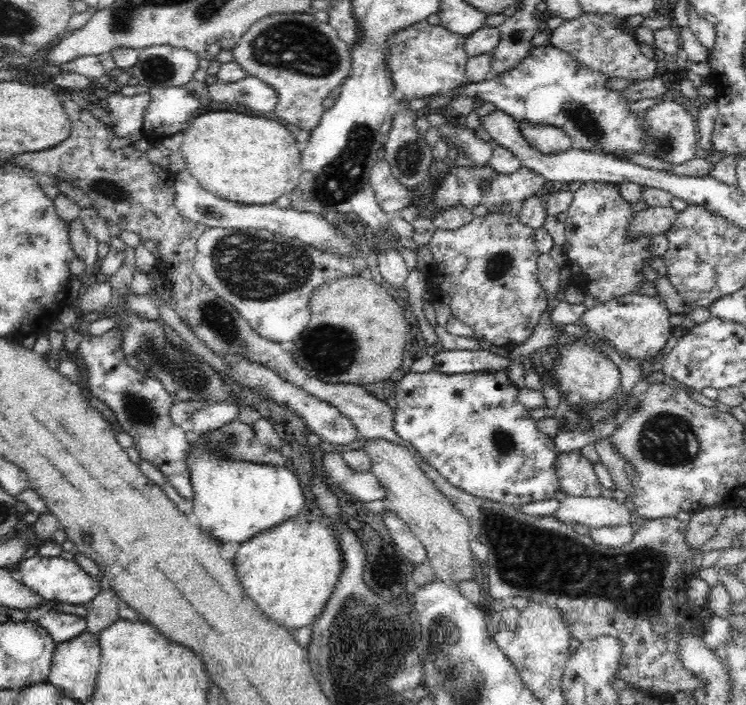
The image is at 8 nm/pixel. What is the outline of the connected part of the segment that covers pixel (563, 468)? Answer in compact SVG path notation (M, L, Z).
M580 450L559 453L554 468L561 490L577 497L598 498L605 493L593 465Z

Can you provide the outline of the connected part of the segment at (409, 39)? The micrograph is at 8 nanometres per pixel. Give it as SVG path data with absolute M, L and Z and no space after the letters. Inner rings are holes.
M426 19L394 34L388 40L386 50L386 63L399 99L430 97L461 86L465 82L464 70L468 59L463 36L450 32L441 24L430 25Z

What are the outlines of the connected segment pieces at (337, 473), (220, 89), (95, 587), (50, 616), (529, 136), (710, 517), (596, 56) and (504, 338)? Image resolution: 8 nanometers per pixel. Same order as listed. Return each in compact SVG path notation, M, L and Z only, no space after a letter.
M325 452L322 466L328 474L328 484L339 485L347 494L353 495L355 500L372 502L382 500L386 496L386 489L382 488L378 477L372 471L352 470L341 453Z
M247 76L234 83L224 84L211 80L209 85L211 102L224 104L228 108L242 106L244 110L250 108L252 112L268 113L278 104L278 93L270 85L255 76Z
M40 555L22 559L15 571L16 578L28 589L45 600L62 602L70 605L84 605L94 600L101 590L100 577L91 576L80 567L76 559L66 560L60 555L54 557L42 557Z
M46 612L44 616L38 618L38 624L50 634L56 643L72 640L87 631L85 618L60 612Z
M519 122L523 138L531 148L544 155L561 154L571 150L571 139L561 130L549 125Z
M722 505L704 507L700 512L693 513L686 526L686 543L690 547L700 547L716 536L716 529L726 518L727 509Z
M583 13L574 20L565 20L562 24L550 32L550 43L554 47L574 56L574 59L588 66L588 68L600 71L608 78L618 77L641 81L654 77L657 74L657 60L645 56L638 45L638 40L628 34L621 26L622 19L611 14Z
M489 213L483 217L473 216L472 222L456 230L437 228L428 242L434 255L434 268L430 272L433 290L451 295L451 314L472 328L483 344L494 349L506 350L522 344L531 334L542 314L553 305L538 280L538 258L541 254L534 243L535 230L526 226L517 216L509 213Z

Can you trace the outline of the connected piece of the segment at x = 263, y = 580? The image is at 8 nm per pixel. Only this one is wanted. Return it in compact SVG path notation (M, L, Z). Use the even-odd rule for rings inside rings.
M300 512L242 542L235 551L234 563L244 593L252 598L267 618L288 630L311 626L318 620L330 595L334 594L334 585L343 569L342 553L335 531L324 517L309 512Z

